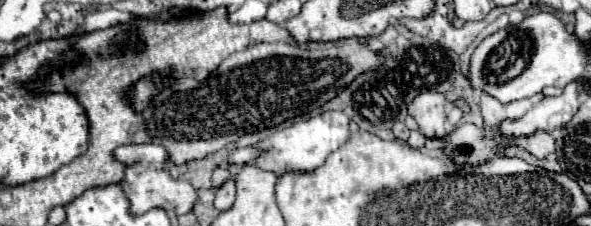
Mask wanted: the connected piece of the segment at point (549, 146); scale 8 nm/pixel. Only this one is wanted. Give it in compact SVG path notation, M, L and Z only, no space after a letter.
M538 134L534 138L518 138L518 142L514 142L514 144L518 148L526 148L536 158L544 158L548 152L554 150L554 138L548 134Z

